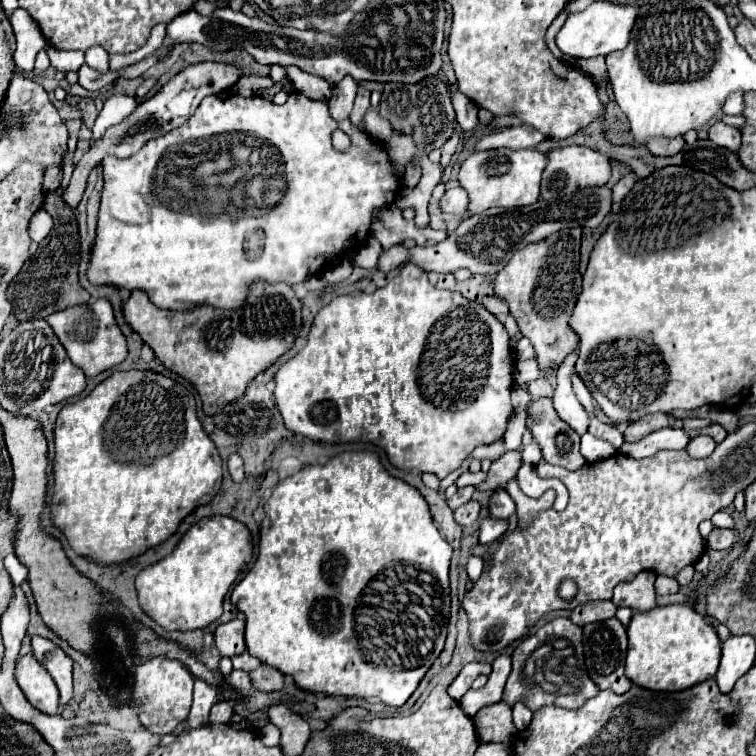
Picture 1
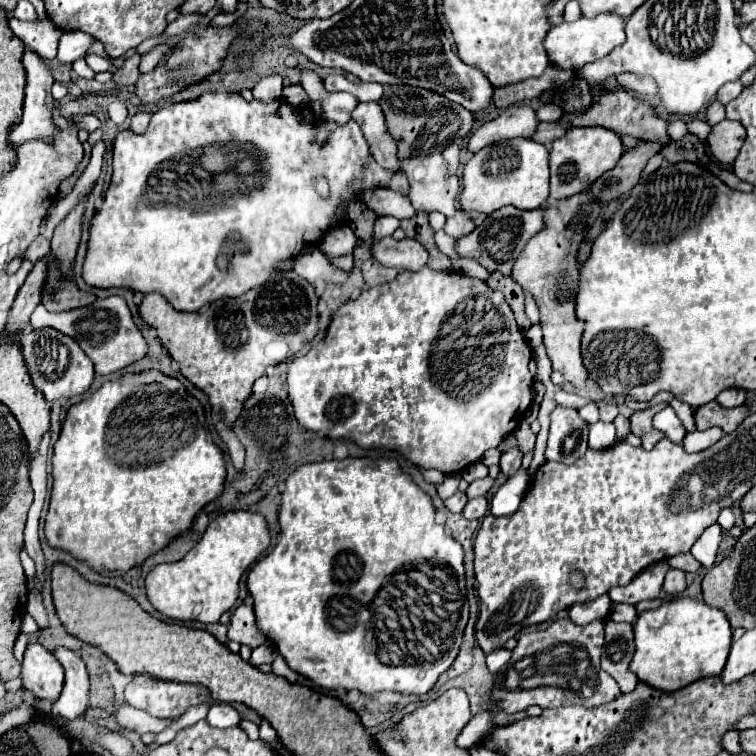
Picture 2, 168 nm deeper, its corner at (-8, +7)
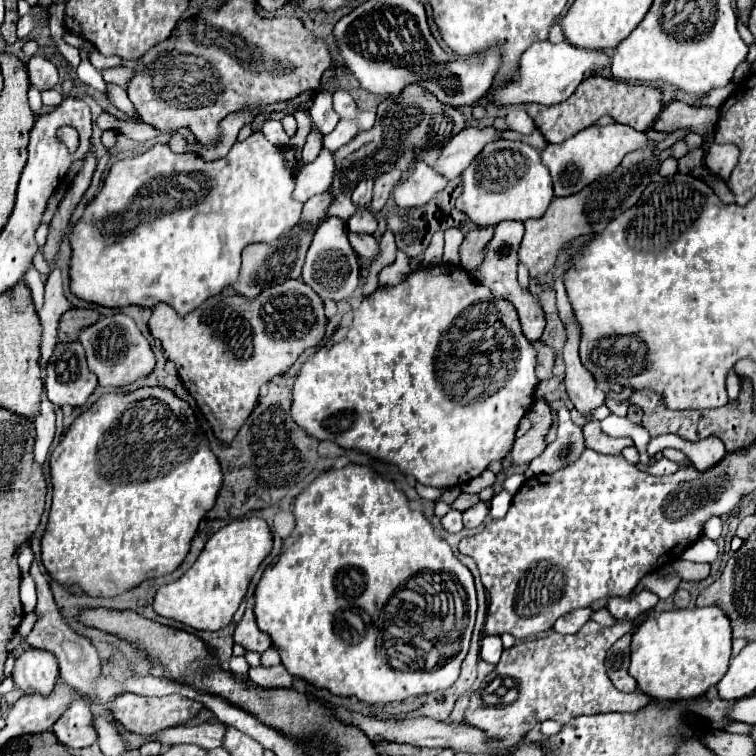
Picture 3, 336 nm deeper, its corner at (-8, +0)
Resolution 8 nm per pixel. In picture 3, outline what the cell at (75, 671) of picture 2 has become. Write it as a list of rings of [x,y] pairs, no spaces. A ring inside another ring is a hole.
[[[76,696],[70,710],[66,710],[60,720],[54,724],[54,734],[60,744],[64,744],[68,750],[76,752],[82,748],[88,748],[96,742],[94,728],[90,728],[92,710],[90,704],[84,702],[84,698]]]

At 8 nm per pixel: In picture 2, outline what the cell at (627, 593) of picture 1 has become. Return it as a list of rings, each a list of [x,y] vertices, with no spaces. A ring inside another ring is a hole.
[[[668,561],[654,563],[654,565],[646,567],[638,577],[634,577],[634,581],[630,585],[614,587],[614,589],[610,589],[608,595],[614,603],[630,603],[630,605],[636,605],[644,599],[656,599],[662,589],[664,575],[668,573],[668,569],[670,569]]]

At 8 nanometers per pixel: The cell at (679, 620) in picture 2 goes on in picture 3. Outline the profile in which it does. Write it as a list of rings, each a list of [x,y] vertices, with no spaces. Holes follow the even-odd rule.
[[[716,606],[670,610],[646,618],[632,634],[632,660],[628,674],[636,680],[638,690],[656,700],[692,700],[704,696],[710,686],[716,686],[728,670],[732,656],[732,628],[726,614]]]

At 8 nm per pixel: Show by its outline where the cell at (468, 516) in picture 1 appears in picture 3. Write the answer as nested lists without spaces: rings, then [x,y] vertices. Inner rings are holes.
[[[484,502],[474,504],[464,512],[464,528],[478,528],[486,516],[488,516],[488,506]]]

